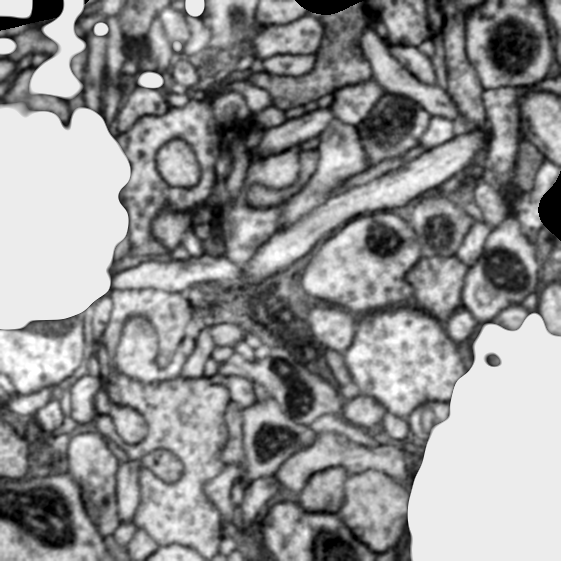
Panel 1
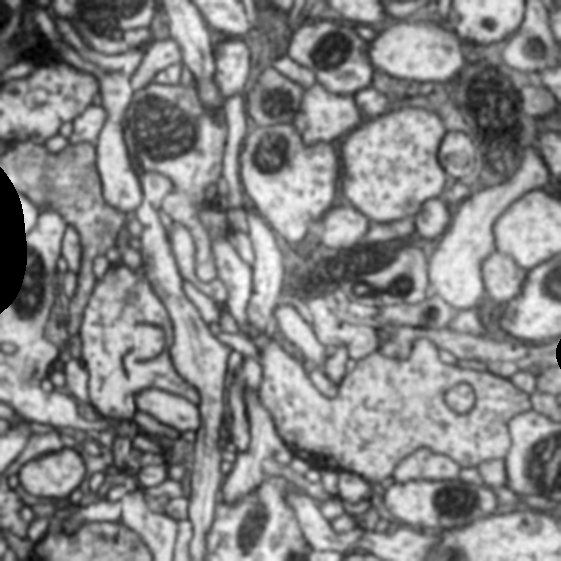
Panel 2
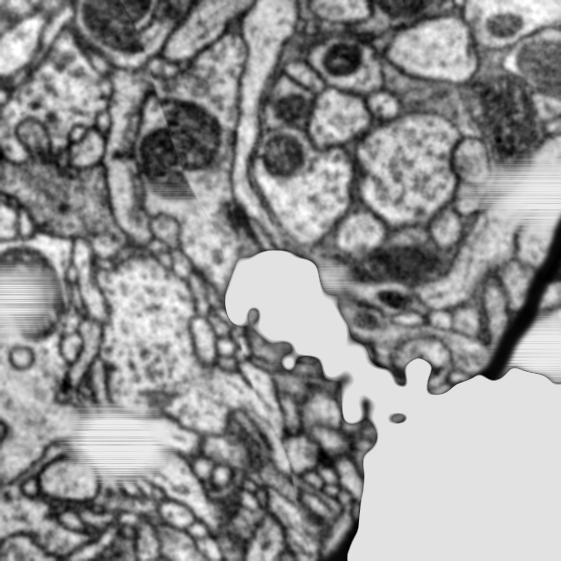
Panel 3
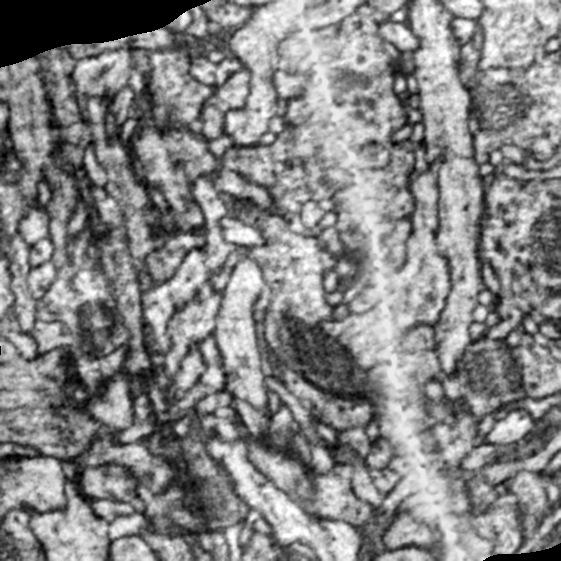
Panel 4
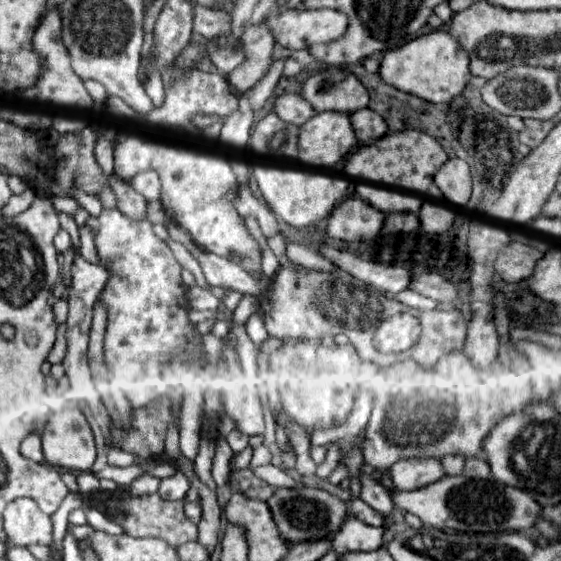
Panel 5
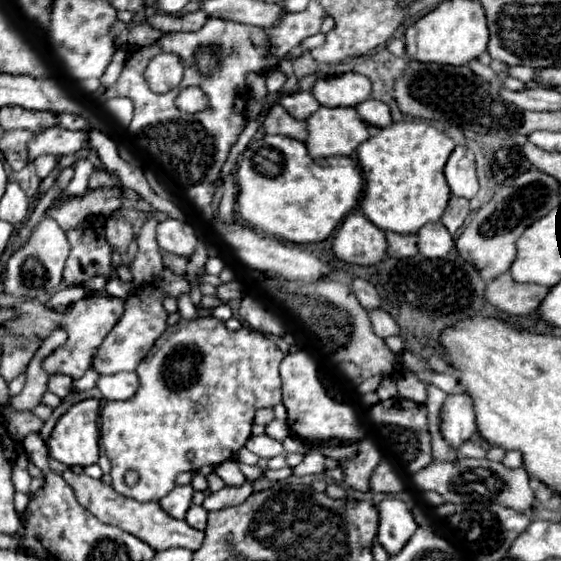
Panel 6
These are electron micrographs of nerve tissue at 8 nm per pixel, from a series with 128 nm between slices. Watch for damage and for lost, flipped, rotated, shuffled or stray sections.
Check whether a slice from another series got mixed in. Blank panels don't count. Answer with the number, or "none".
4

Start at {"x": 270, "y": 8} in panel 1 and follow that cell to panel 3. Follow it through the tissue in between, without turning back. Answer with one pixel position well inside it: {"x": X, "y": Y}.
{"x": 27, "y": 228}

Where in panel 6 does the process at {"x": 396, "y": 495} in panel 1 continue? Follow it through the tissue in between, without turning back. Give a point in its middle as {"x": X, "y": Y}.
{"x": 546, "y": 250}

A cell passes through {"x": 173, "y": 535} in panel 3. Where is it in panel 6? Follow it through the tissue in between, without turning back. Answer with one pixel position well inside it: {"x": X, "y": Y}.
{"x": 148, "y": 521}

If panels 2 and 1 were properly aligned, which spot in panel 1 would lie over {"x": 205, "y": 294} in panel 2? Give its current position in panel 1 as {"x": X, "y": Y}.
{"x": 238, "y": 214}

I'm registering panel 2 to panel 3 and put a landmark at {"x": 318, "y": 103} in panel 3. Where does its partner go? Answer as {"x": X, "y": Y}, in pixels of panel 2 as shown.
{"x": 311, "y": 97}

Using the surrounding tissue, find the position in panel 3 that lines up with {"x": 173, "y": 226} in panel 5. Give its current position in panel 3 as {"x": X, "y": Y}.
{"x": 190, "y": 268}

